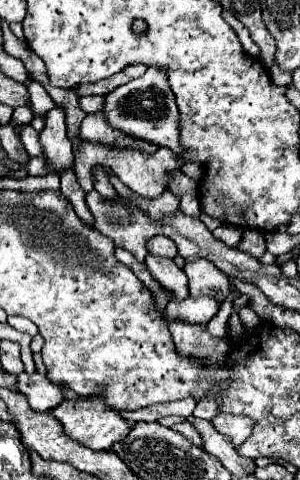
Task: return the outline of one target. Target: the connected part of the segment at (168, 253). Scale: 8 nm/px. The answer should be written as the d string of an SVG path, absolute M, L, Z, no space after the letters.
M153 236L151 240L147 240L147 250L153 256L161 256L161 258L169 258L169 260L173 260L177 256L175 242L167 236Z

